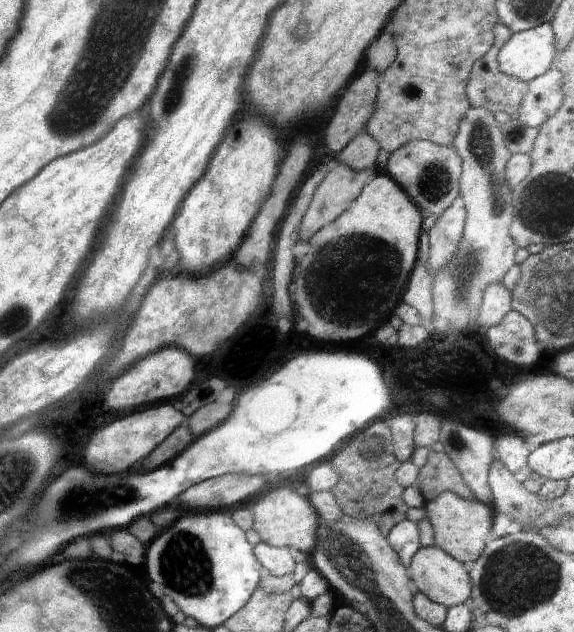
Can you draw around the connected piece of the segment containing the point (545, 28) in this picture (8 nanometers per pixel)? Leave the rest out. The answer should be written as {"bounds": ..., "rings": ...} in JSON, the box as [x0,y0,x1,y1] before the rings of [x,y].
{"bounds":[498,23,556,83],"rings":[[[544,23],[535,29],[511,33],[510,40],[498,52],[498,70],[506,76],[528,83],[551,68],[556,57],[555,53],[555,31],[552,30],[551,23]]]}

